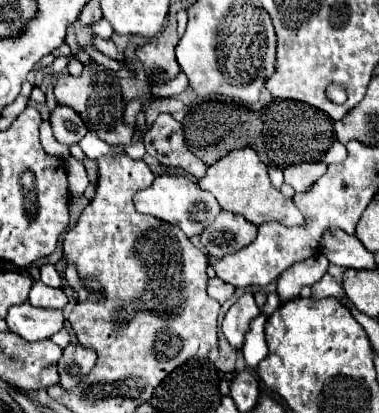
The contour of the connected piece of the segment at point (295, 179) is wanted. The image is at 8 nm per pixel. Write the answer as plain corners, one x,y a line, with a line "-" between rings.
304,162
284,168
284,182
290,184
296,192
304,192
312,186
314,180
318,180
326,172
326,164
322,162

